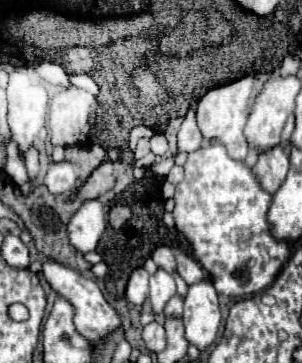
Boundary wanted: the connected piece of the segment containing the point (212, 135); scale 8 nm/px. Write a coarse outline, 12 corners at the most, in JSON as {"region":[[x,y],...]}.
{"region":[[253,76],[215,86],[197,102],[205,146],[247,156]]}

